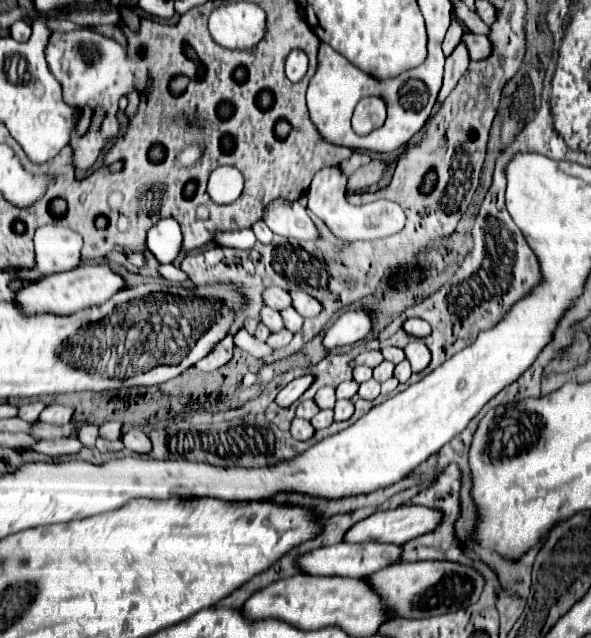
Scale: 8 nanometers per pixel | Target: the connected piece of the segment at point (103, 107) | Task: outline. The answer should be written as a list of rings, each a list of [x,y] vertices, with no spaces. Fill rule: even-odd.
[[[85,28],[75,32],[55,32],[45,54],[51,72],[63,86],[65,100],[79,108],[81,118],[71,134],[69,144],[73,146],[73,166],[85,170],[105,152],[109,140],[119,136],[119,122],[115,118],[117,102],[121,96],[135,90],[131,64],[127,62],[123,46]]]

